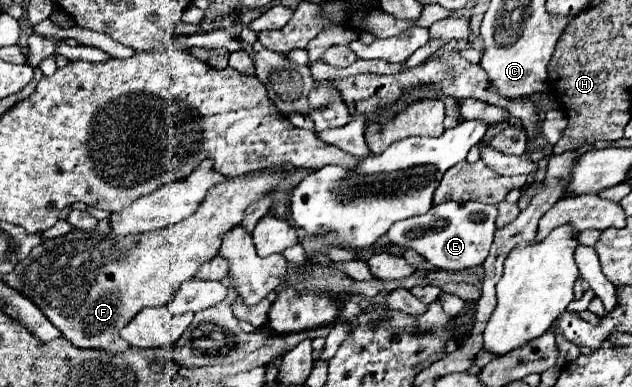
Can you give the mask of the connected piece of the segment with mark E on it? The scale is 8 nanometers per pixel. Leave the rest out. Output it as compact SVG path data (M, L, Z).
M444 201L434 205L428 213L412 219L398 221L390 227L388 239L394 245L418 251L428 263L438 269L460 271L468 267L478 267L488 257L488 249L494 239L494 219L498 209L480 201Z

